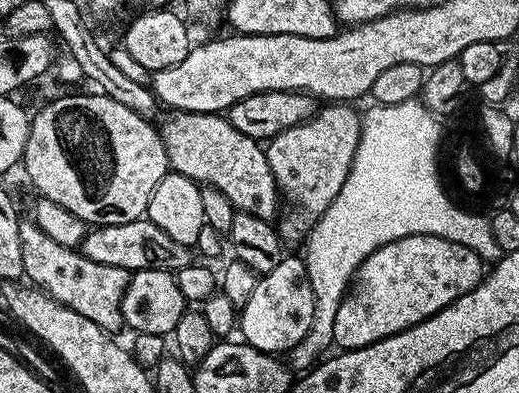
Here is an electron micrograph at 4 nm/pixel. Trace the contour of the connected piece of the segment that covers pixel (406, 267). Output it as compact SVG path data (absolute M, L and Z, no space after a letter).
M404 236L382 248L376 248L357 267L355 282L350 283L349 291L341 300L335 314L335 334L333 343L338 349L365 348L383 338L415 326L455 302L463 294L473 292L487 275L487 264L467 246L451 242L438 236Z

